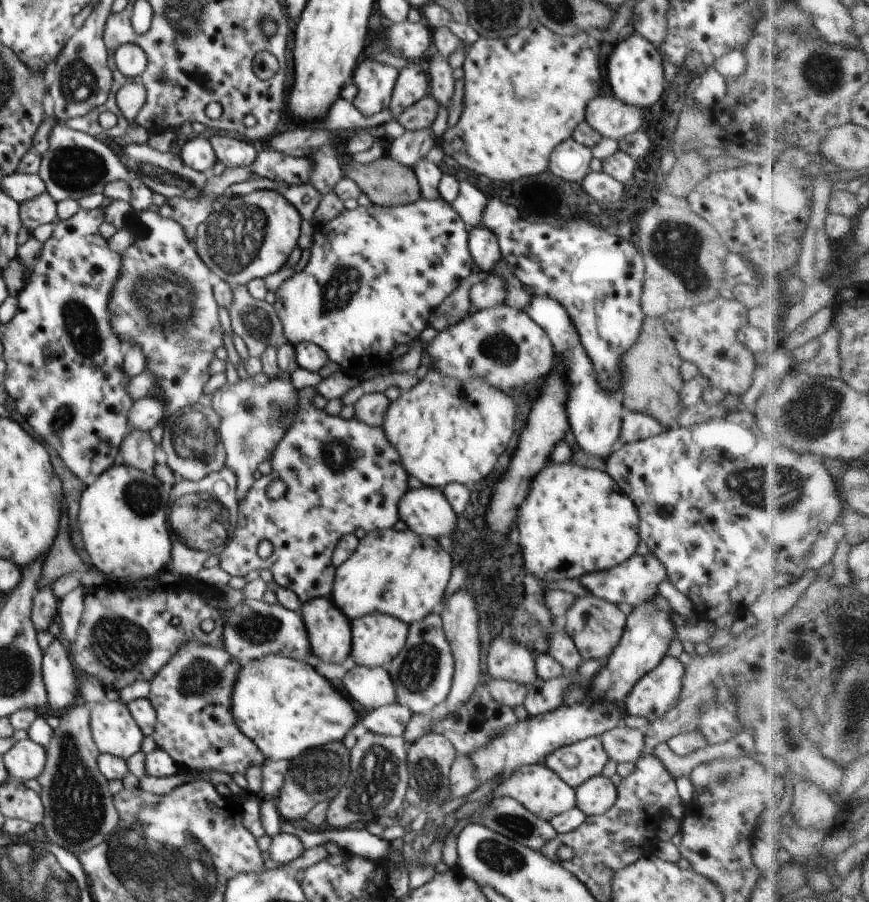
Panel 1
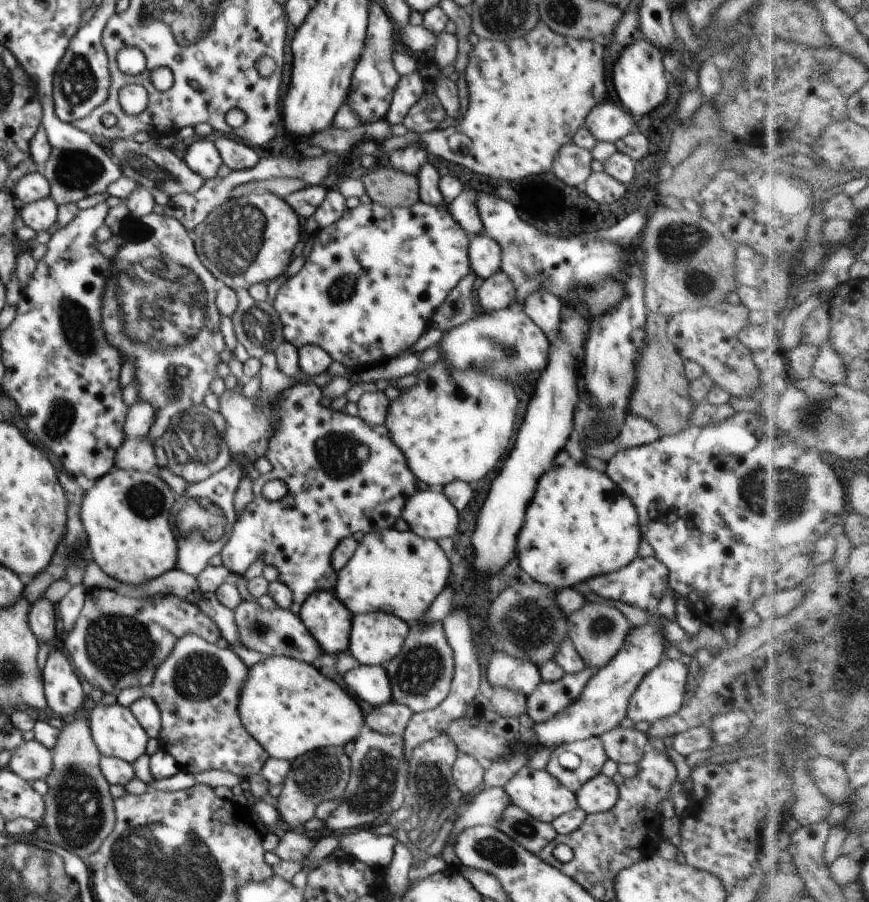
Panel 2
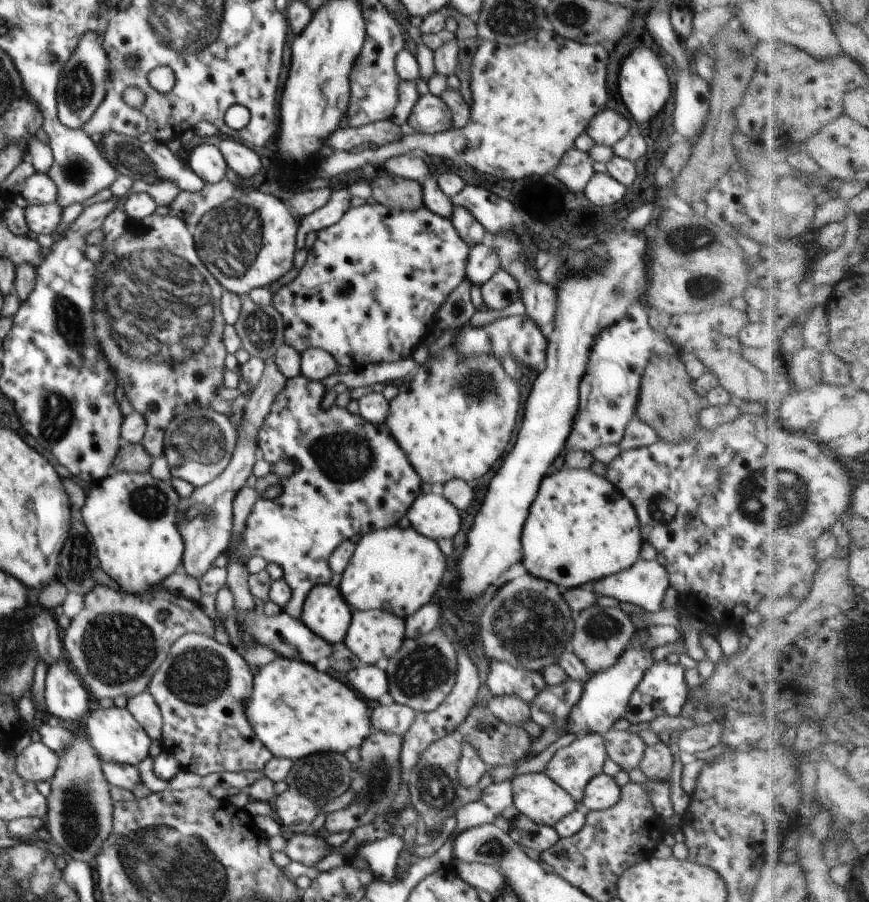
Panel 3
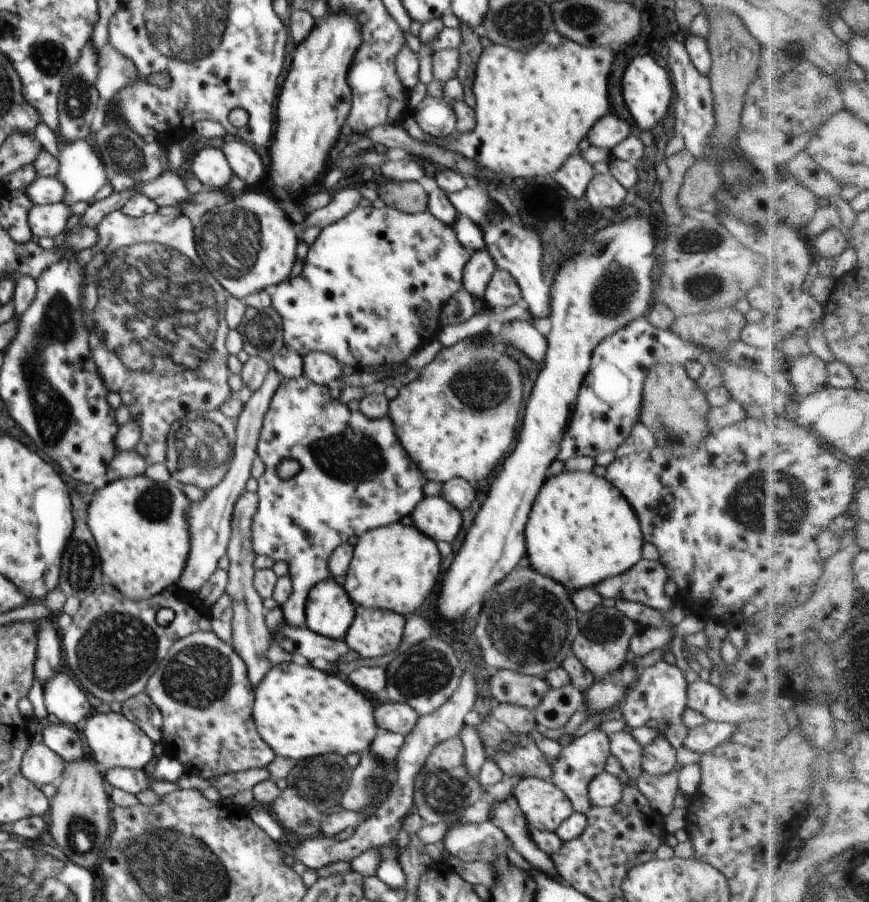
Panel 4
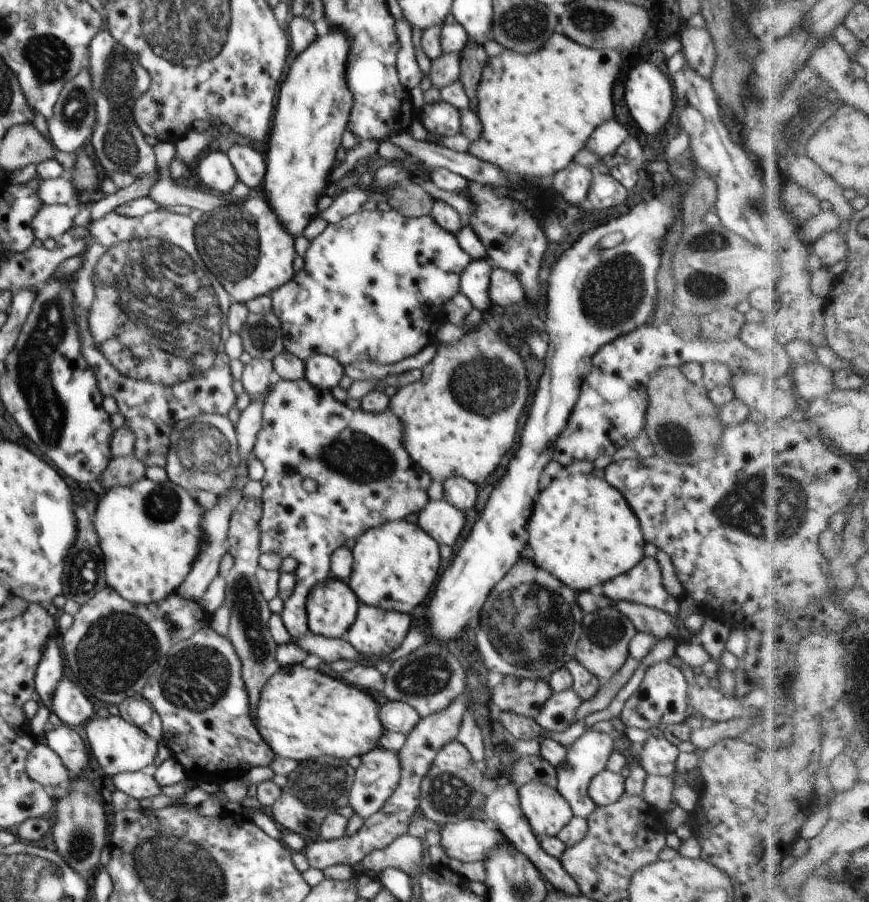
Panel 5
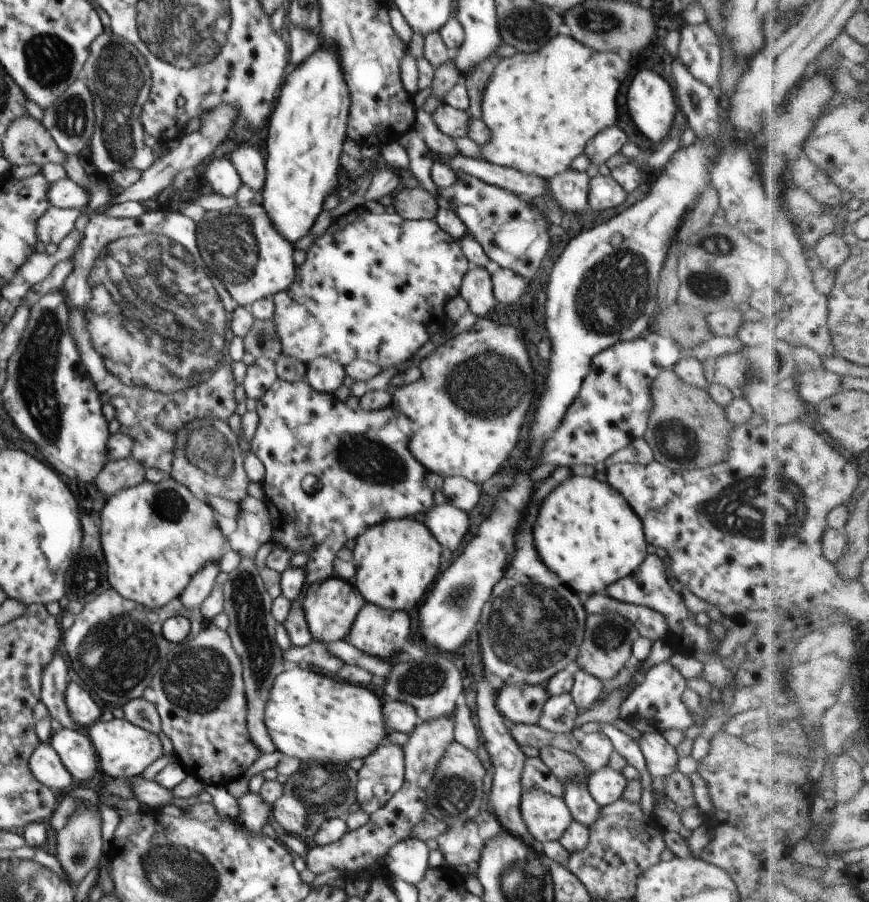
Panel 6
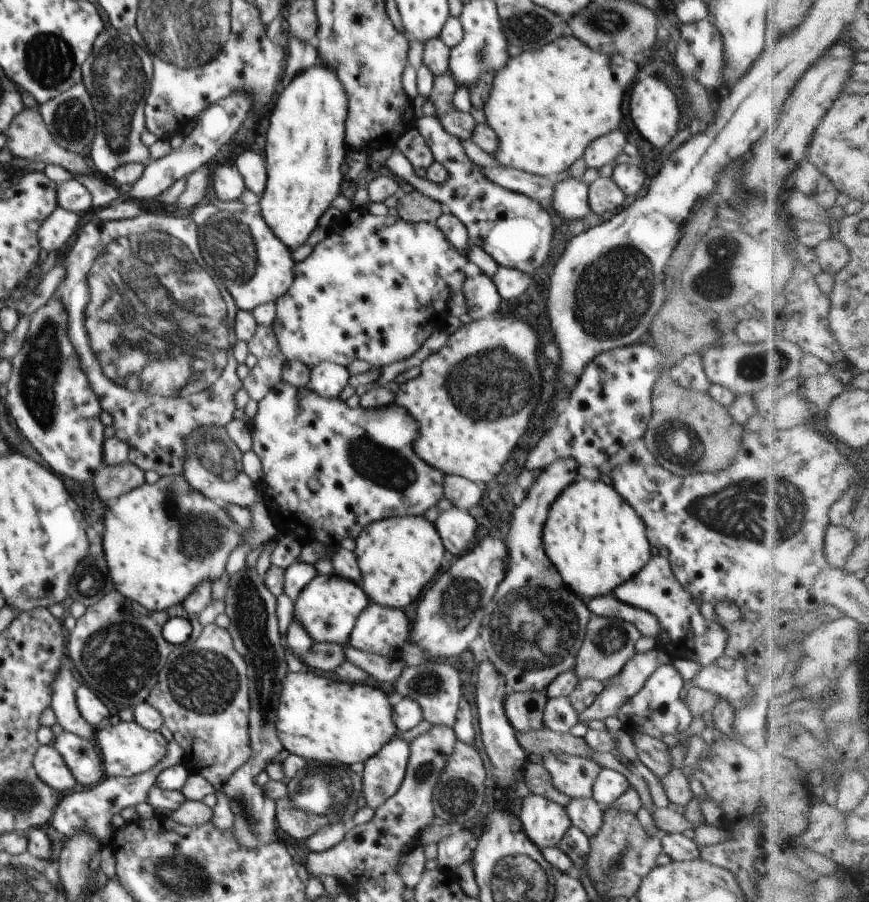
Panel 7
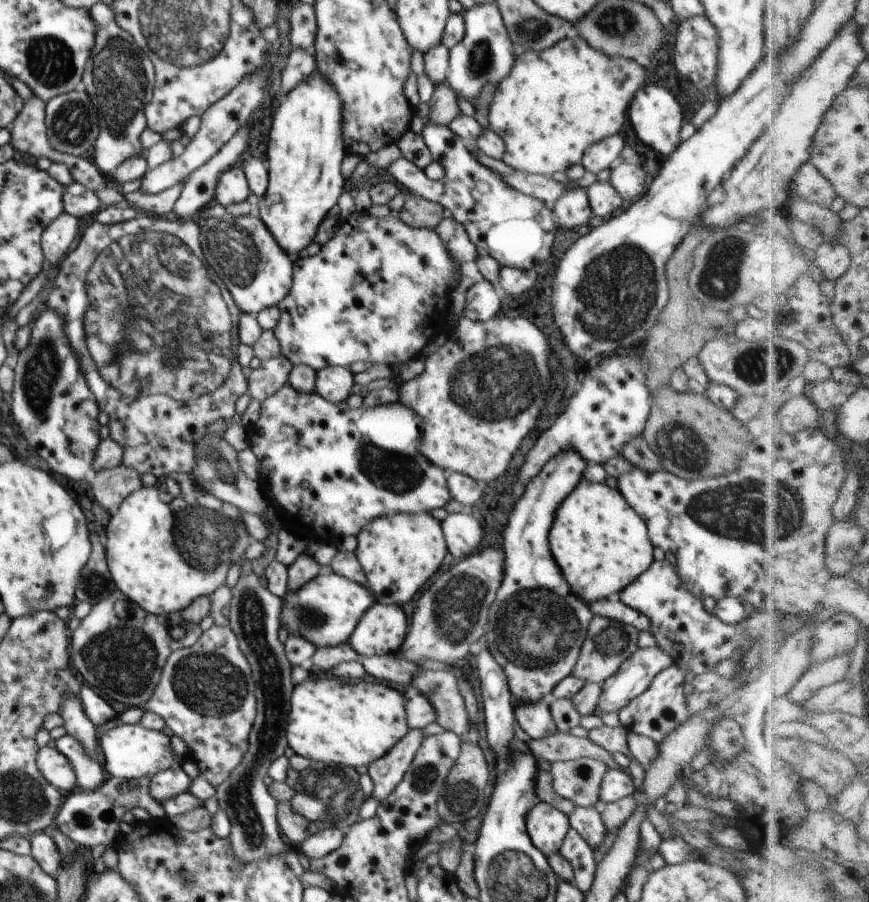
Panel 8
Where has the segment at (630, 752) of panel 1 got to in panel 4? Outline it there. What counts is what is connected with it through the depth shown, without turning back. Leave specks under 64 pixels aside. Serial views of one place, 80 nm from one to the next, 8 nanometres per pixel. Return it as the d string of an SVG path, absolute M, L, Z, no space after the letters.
M624 731L609 734L609 745L611 754L621 761L621 764L628 773L630 787L637 788L637 778L644 772L641 762L643 747Z

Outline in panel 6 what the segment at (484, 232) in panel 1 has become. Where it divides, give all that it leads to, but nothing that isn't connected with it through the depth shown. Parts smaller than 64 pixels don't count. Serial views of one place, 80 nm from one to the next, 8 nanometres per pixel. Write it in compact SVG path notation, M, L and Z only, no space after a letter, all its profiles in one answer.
M482 267L467 271L459 288L459 295L466 301L470 312L479 318L488 316L496 306L491 275Z

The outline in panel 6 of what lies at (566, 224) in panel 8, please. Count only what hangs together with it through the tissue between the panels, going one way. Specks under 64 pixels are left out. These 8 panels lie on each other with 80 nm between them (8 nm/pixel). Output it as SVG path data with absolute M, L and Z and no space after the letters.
M568 168L565 172L554 176L550 181L550 191L556 202L562 206L562 210L580 214L589 206L587 195L591 178L586 172L580 172L574 168Z

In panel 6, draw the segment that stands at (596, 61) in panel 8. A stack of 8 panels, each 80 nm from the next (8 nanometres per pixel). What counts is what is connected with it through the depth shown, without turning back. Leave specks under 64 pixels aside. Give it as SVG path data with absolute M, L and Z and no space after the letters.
M557 35L552 38L543 48L540 48L534 53L516 53L510 58L501 58L495 61L494 72L484 88L484 94L482 94L482 121L484 125L490 130L490 142L484 144L484 146L478 146L481 152L482 158L490 163L506 167L514 168L522 174L530 174L530 176L540 176L546 181L550 181L554 176L561 174L571 167L571 163L574 158L584 153L586 144L590 138L594 138L598 132L601 132L604 128L608 128L611 125L617 125L618 119L618 104L616 104L616 96L620 92L620 84L624 84L622 80L628 76L630 72L630 64L624 62L617 52L595 52L592 48L584 44L580 44L578 40L574 40L570 36Z

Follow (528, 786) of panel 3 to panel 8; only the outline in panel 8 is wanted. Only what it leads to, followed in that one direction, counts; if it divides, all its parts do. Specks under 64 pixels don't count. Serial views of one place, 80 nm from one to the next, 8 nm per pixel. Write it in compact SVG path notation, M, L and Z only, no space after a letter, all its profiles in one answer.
M542 801L527 812L526 826L532 844L547 857L559 852L566 833L571 829L566 814Z

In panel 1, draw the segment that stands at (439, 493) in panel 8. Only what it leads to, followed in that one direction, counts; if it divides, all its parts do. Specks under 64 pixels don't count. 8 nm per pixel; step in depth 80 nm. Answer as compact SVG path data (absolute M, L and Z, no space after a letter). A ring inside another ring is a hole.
M316 386L298 389L297 393L296 420L292 427L287 428L272 453L269 460L271 471L255 480L246 498L239 501L236 528L219 554L219 565L231 576L243 577L251 570L268 568L274 581L285 589L293 590L300 602L305 603L313 598L330 598L337 569L332 555L338 541L358 528L366 533L392 529L400 519L399 500L410 489L407 486L409 474L402 466L396 447L386 438L383 427L371 427L356 417L332 417L325 410L316 408L313 403L318 394ZM274 478L280 478L288 486L286 494L278 500L270 500L266 496L266 486ZM262 540L273 544L273 552L265 560L260 559L257 553Z

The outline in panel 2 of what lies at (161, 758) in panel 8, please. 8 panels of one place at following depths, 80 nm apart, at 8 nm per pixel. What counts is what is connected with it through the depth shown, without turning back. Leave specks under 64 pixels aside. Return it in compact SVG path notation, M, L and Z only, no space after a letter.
M101 702L96 705L89 705L87 710L87 721L101 755L105 757L116 757L133 764L140 756L147 752L149 736L142 728L142 725L135 719L129 707L115 703L105 706Z

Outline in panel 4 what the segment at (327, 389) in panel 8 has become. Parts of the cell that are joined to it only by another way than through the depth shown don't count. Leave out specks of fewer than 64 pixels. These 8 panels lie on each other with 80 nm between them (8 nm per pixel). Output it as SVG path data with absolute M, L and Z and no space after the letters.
M309 352L303 356L303 375L314 384L331 387L343 375L342 365L325 352Z

